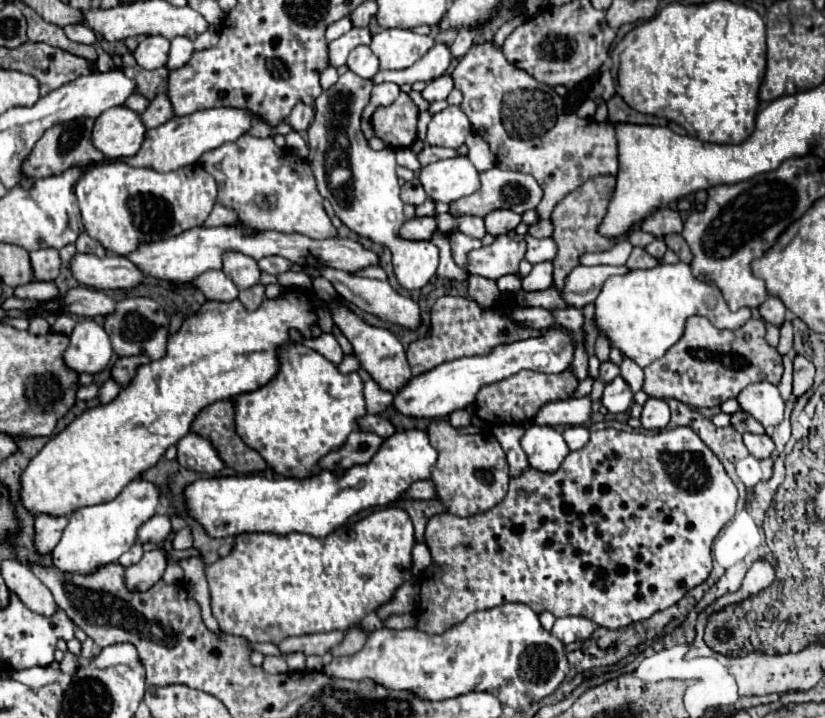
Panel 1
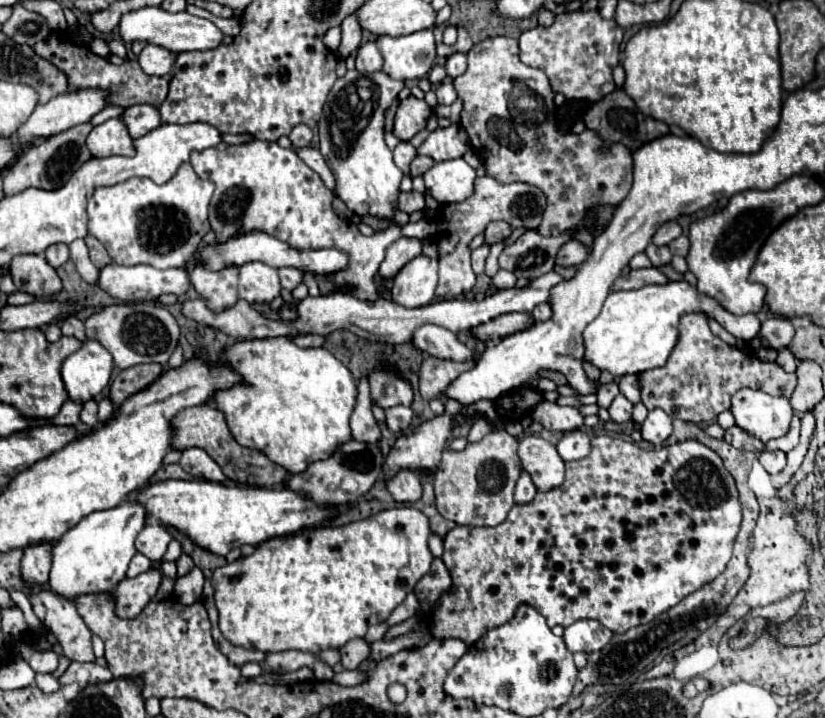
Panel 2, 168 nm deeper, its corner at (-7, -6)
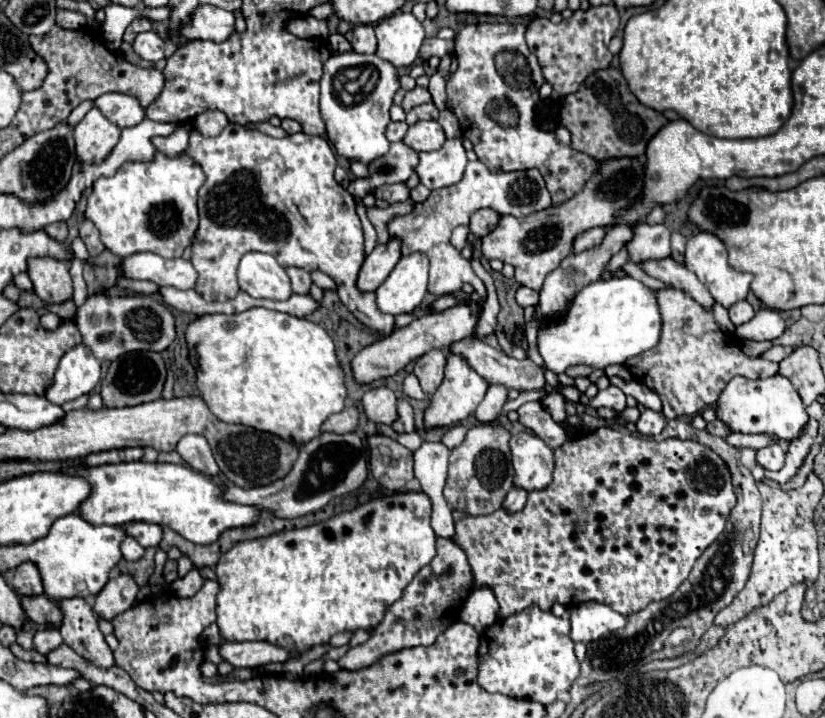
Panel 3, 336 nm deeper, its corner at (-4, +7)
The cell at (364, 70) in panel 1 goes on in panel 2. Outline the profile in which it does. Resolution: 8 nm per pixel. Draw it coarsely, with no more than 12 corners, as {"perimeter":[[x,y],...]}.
{"perimeter":[[376,43],[358,47],[356,69],[374,73],[382,69],[382,55]]}

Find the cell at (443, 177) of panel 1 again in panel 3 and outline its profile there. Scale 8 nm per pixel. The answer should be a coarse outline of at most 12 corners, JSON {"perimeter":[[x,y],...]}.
{"perimeter":[[461,136],[435,152],[421,152],[421,184],[437,190],[463,178],[467,156]]}

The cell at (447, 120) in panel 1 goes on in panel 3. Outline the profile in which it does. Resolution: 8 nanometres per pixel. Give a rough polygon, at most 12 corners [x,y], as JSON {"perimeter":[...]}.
{"perimeter":[[437,120],[409,126],[403,142],[417,152],[439,150],[445,132]]}

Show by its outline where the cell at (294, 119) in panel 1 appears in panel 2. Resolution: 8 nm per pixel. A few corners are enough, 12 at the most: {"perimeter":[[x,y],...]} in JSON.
{"perimeter":[[296,125],[288,137],[294,149],[308,147],[312,129]]}

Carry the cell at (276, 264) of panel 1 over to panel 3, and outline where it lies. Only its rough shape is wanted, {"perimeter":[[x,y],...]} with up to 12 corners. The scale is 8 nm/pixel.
{"perimeter":[[287,268],[291,288],[297,294],[309,292],[311,278],[307,270]]}

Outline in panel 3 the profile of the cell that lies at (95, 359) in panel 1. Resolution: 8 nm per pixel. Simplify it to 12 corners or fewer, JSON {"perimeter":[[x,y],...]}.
{"perimeter":[[85,344],[61,358],[45,396],[61,406],[93,392],[101,362]]}

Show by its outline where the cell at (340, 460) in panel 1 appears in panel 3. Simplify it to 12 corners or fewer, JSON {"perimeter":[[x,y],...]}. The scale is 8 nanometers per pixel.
{"perimeter":[[355,432],[299,448],[283,480],[225,498],[297,518],[355,492],[369,448]]}

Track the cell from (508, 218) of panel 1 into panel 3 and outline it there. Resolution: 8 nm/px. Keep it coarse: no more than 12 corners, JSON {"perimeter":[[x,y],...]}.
{"perimeter":[[477,210],[469,228],[475,238],[487,236],[499,224],[499,212]]}

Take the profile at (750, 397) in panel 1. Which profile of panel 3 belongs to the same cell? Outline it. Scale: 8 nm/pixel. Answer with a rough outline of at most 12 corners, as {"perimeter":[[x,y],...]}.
{"perimeter":[[735,376],[717,400],[733,432],[793,440],[807,422],[785,376]]}

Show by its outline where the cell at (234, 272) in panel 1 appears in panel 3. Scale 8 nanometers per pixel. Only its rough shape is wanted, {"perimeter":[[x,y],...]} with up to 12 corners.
{"perimeter":[[265,252],[239,262],[239,288],[253,298],[287,300],[289,276]]}

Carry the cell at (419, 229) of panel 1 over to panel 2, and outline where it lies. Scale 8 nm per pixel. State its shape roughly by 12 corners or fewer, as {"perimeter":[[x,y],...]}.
{"perimeter":[[400,237],[386,249],[378,275],[390,281],[418,257],[418,239]]}

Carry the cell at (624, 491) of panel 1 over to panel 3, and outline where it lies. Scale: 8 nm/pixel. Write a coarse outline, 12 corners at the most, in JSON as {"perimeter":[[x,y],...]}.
{"perimeter":[[600,427],[455,522],[499,618],[665,600],[721,536],[719,454]]}

